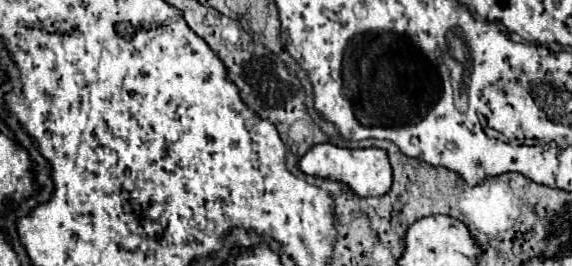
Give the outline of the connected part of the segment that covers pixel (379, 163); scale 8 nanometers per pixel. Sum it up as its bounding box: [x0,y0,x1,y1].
[299,144,391,198]

